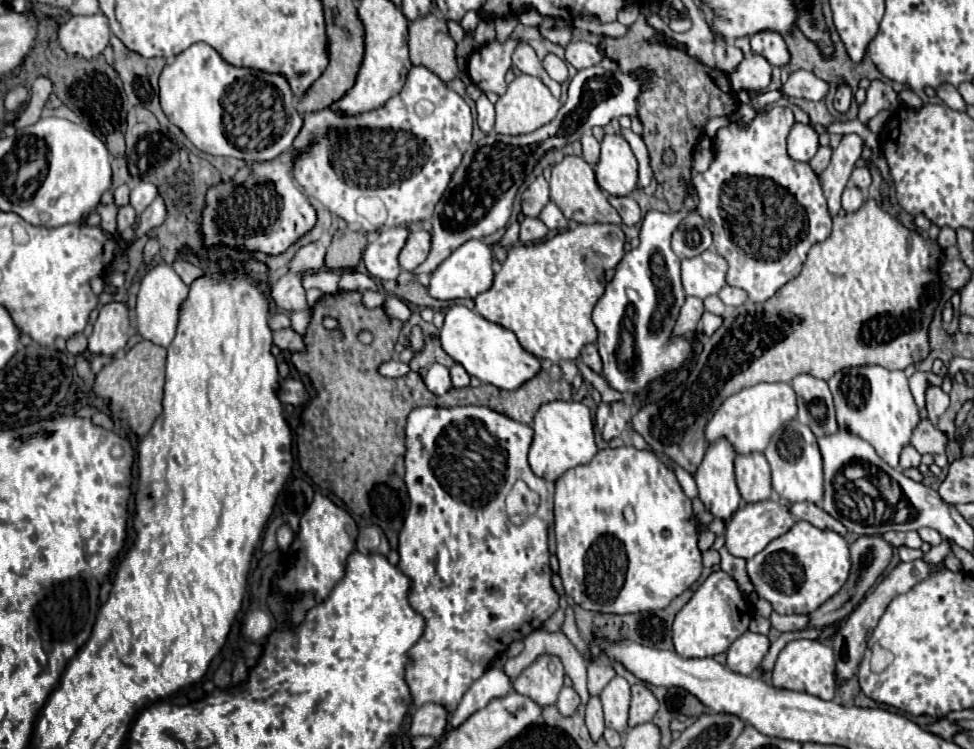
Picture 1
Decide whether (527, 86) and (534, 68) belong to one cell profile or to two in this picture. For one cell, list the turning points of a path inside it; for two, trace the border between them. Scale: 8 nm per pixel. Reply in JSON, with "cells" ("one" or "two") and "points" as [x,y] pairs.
{"cells":"two","points":[[522,74],[539,77],[539,79],[541,79],[541,81],[543,81],[543,83],[547,85],[552,95],[559,99]]}

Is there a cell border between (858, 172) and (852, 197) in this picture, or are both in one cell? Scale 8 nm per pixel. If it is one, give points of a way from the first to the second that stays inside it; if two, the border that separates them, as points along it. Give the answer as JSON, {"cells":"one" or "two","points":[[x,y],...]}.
{"cells":"two","points":[[850,184],[856,185],[859,189],[861,189],[862,192],[866,194]]}

